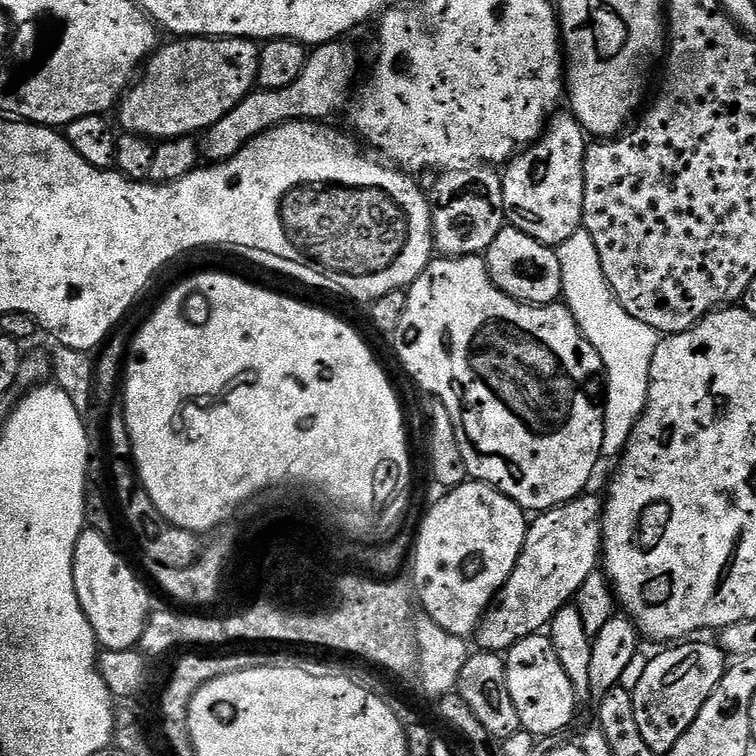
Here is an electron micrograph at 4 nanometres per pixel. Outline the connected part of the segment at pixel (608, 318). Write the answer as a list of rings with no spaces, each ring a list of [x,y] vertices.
[[[581,230],[570,234],[566,242],[558,245],[556,253],[558,262],[562,262],[563,303],[572,311],[582,334],[592,343],[594,350],[598,350],[604,363],[604,443],[608,446],[623,446],[628,443],[648,401],[650,366],[654,362],[658,333],[646,326],[646,322],[638,322],[638,318],[630,318],[630,314],[622,310],[618,298],[602,274],[598,246],[594,246],[594,238],[590,238],[588,232]]]

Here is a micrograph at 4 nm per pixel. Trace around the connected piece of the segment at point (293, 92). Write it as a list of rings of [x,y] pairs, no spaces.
[[[333,42],[313,47],[308,54],[308,64],[298,74],[298,79],[285,86],[283,90],[266,90],[261,88],[248,93],[234,106],[213,128],[203,133],[202,156],[205,161],[219,162],[234,158],[242,146],[246,146],[256,136],[266,130],[276,128],[287,120],[327,121],[328,115],[335,108],[343,106],[348,98],[348,91],[356,80],[356,56],[344,45],[344,42]]]

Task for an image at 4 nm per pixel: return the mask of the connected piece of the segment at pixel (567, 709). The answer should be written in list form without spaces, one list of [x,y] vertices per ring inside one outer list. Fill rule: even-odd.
[[[537,634],[522,638],[506,653],[506,682],[510,686],[510,698],[514,698],[514,707],[518,710],[518,718],[523,731],[531,736],[543,738],[560,732],[576,716],[578,697],[570,678],[566,678],[566,670],[562,670],[562,662],[558,662],[558,654],[554,650],[551,639],[547,635]]]

